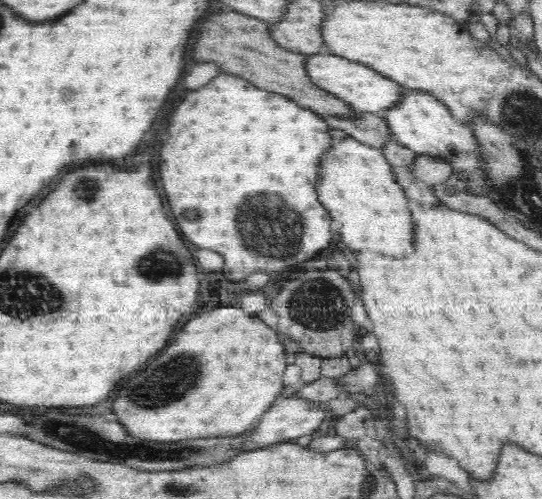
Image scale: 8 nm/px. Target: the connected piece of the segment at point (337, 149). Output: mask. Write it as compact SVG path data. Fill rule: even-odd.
M350 137L334 143L322 157L318 171L321 205L342 221L342 243L358 253L386 253L396 257L414 243L414 217L408 211L404 188L396 182L392 164L377 149Z

